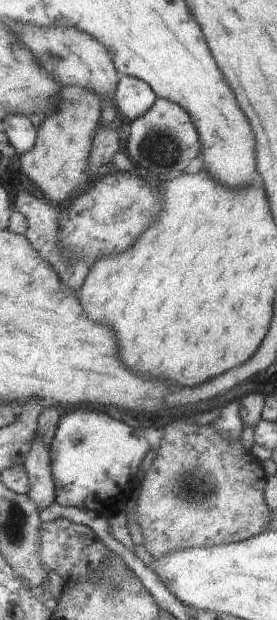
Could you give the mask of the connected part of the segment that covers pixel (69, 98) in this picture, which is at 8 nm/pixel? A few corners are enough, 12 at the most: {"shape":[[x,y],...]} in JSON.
{"shape":[[63,86],[22,171],[61,207],[94,179],[101,97]]}

